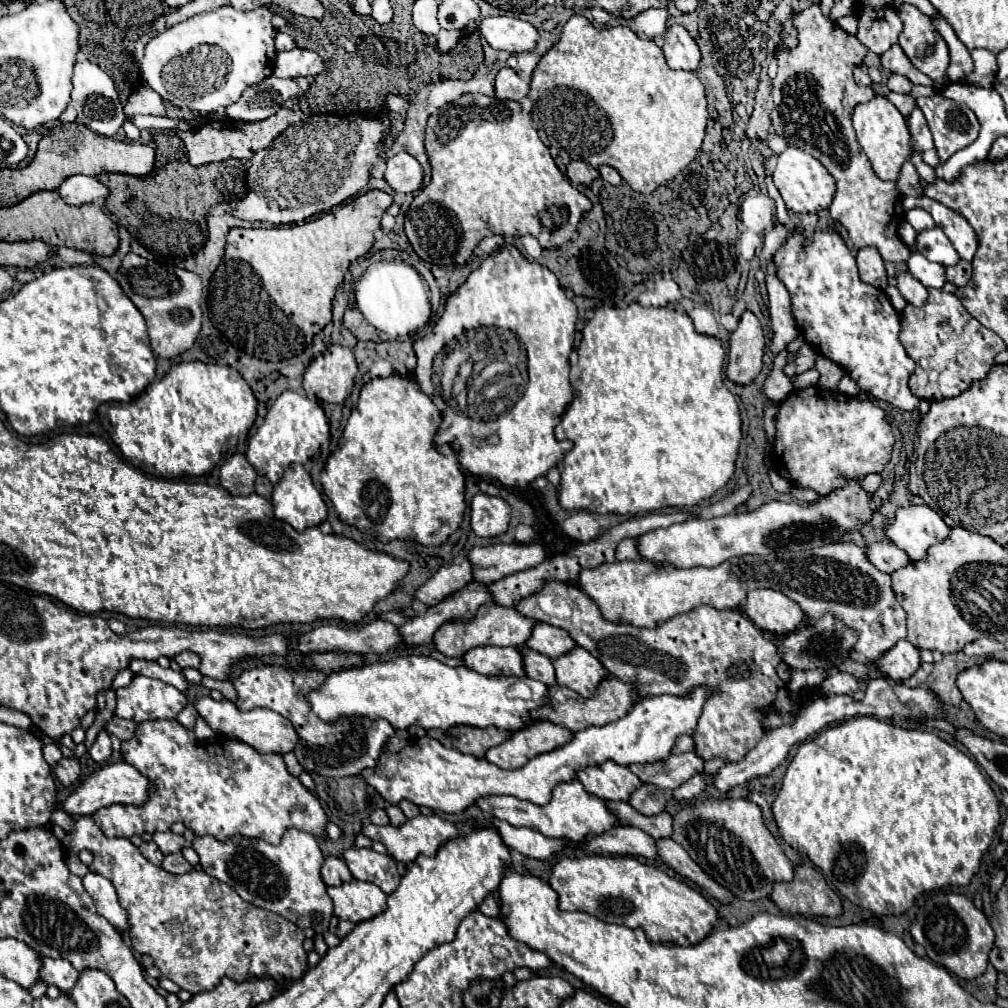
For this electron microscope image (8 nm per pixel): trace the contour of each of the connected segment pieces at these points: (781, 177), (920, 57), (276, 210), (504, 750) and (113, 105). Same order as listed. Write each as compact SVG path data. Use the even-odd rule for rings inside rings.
M788 147L778 155L778 163L774 169L774 185L778 187L786 207L794 213L818 213L820 209L826 209L832 203L836 183L834 177L826 171L826 167L814 159L812 155L806 155L798 147Z
M904 3L902 7L898 7L898 15L900 15L902 23L904 23L904 31L900 33L900 47L904 49L906 57L912 61L912 65L934 81L936 91L942 91L948 85L946 69L948 69L948 61L950 61L946 41L942 39L942 35L934 27L932 19L926 17L922 11L918 11L918 7Z
M388 95L388 113L380 119L360 115L334 117L312 115L310 121L290 125L272 147L256 151L248 163L248 195L234 203L232 215L248 221L272 225L302 223L312 215L330 211L342 201L356 195L370 177L372 165L380 157L382 137L390 133L392 123L400 117L406 97Z
M550 721L532 723L530 727L516 731L502 745L492 747L486 753L486 761L502 769L518 769L524 767L536 755L550 753L556 747L568 743L570 739L572 733L560 725L552 725Z
M82 61L74 65L74 77L72 77L74 89L72 89L72 105L78 113L80 123L84 123L88 129L92 129L98 135L106 135L112 137L118 133L118 129L122 127L122 123L126 121L122 103L118 99L114 81L94 63L90 61Z

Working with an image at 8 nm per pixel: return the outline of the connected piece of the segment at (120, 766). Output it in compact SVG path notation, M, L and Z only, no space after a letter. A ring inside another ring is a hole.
M108 763L104 767L100 767L98 771L94 771L86 781L82 781L78 785L78 789L62 803L64 811L70 815L92 815L94 811L102 809L102 807L110 807L110 805L134 805L134 807L142 807L142 803L146 803L146 799L150 799L150 779L146 779L146 775L142 775L134 765L130 763Z

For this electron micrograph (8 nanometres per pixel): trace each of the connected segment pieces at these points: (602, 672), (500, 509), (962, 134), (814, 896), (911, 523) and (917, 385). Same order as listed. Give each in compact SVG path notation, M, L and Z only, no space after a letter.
M574 647L552 663L556 669L556 683L580 693L582 697L590 697L596 685L608 675L602 663L582 647Z
M478 493L472 499L472 531L478 537L496 537L506 533L510 523L510 505L500 497Z
M936 93L932 97L918 97L918 107L930 125L942 161L976 141L980 123L966 105Z
M808 865L796 867L792 881L774 883L770 899L780 911L792 915L838 917L842 913L838 895L828 887L824 877Z
M910 505L896 511L884 533L890 543L906 551L910 561L916 563L926 559L932 545L938 545L944 537L948 537L950 527L928 505Z
M928 289L928 301L922 307L906 305L902 311L900 343L916 361L916 371L910 377L910 391L918 399L938 401L958 397L972 381L984 379L994 365L994 357L1006 349L1004 341L984 325L980 325L958 301L942 289Z

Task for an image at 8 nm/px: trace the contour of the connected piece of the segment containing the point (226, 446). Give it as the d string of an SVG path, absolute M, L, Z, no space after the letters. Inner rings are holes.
M192 361L192 363L178 363L178 365L172 365L172 369L170 369L160 381L150 383L150 385L146 387L146 391L144 391L140 397L136 397L134 401L130 401L130 403L120 403L120 401L102 403L102 405L98 407L98 413L100 413L100 417L110 425L110 437L112 437L112 441L118 445L118 449L122 451L122 455L124 455L136 469L146 471L148 475L154 475L154 477L178 477L178 475L185 475L185 477L175 478L184 480L184 478L188 477L186 475L208 475L208 471L210 471L212 467L216 467L228 451L236 449L238 439L244 437L244 435L248 435L248 429L252 427L252 423L254 423L254 419L256 419L256 397L254 397L252 389L248 387L248 383L242 379L242 375L240 375L234 367L228 367L228 365L212 365L212 363L202 363L202 361Z

